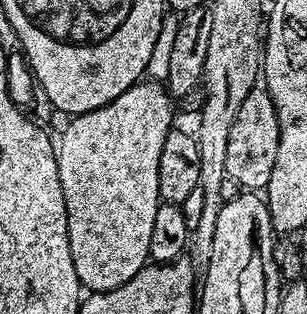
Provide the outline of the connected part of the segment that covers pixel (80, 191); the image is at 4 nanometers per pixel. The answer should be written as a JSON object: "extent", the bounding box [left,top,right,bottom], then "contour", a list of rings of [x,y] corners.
{"extent":[55,81,175,293],"contour":[[[138,81],[131,89],[119,93],[119,97],[115,97],[115,101],[111,101],[94,111],[72,116],[67,133],[59,136],[59,142],[56,144],[55,150],[57,152],[57,168],[59,169],[59,185],[63,189],[63,201],[67,209],[67,233],[69,234],[71,261],[75,261],[75,273],[86,292],[92,293],[94,291],[115,289],[119,285],[131,281],[131,277],[135,277],[135,273],[142,271],[150,262],[151,228],[155,222],[157,205],[162,202],[159,193],[159,157],[163,157],[163,145],[167,141],[169,132],[174,130],[175,127],[175,123],[173,123],[173,106],[175,106],[175,100],[172,94],[160,82]]]}

